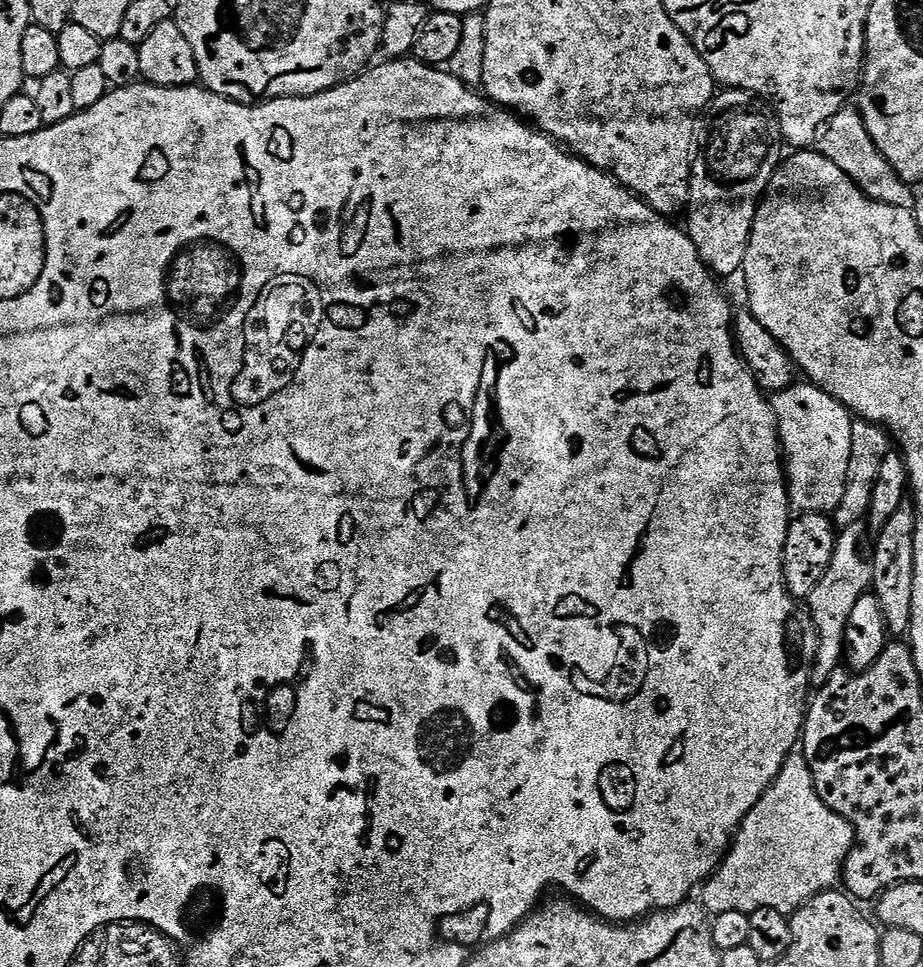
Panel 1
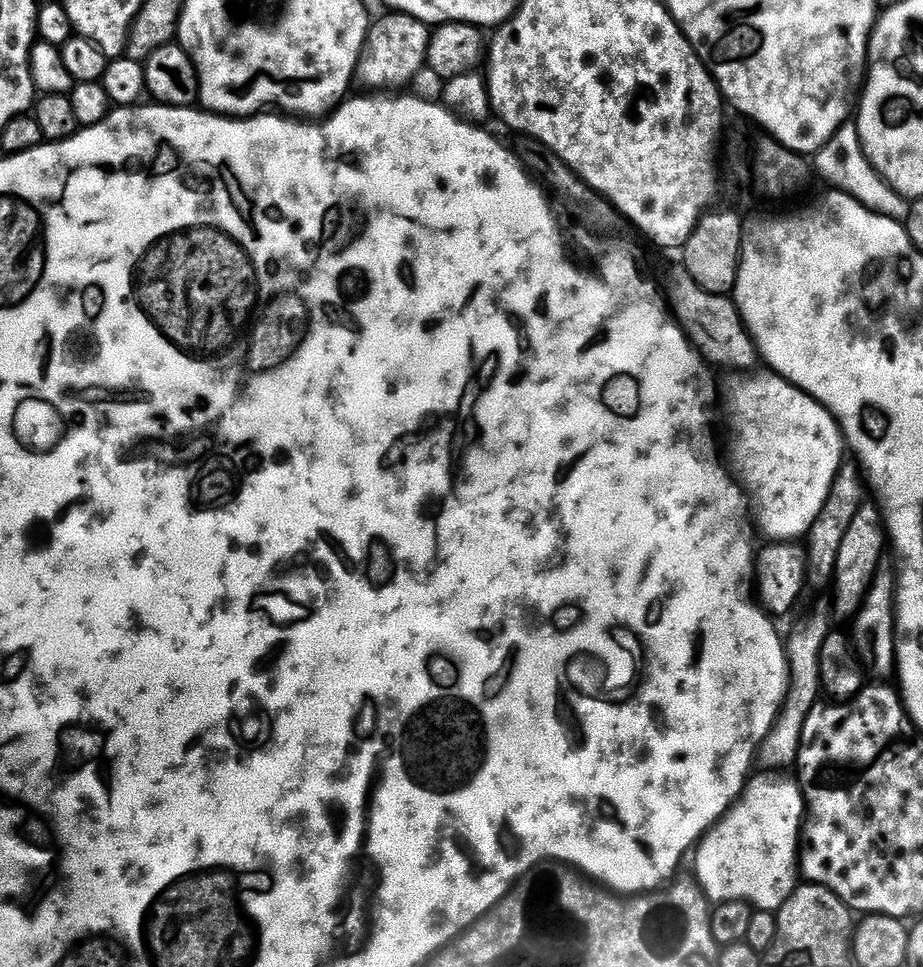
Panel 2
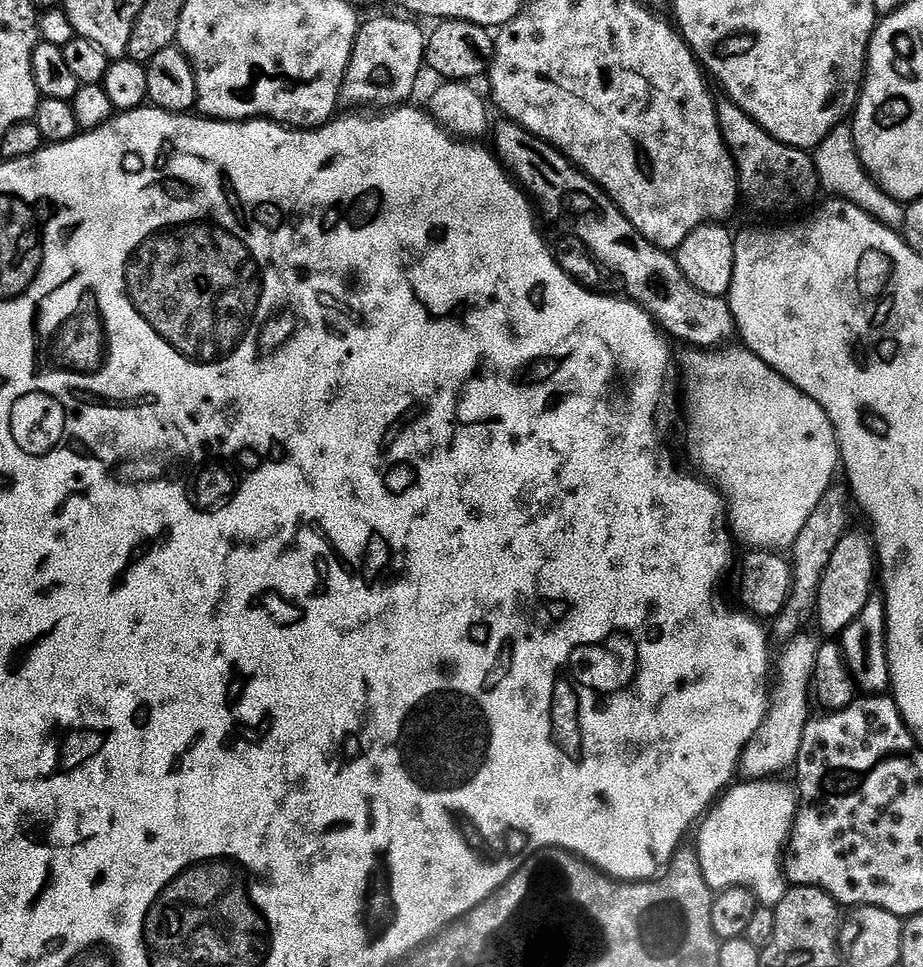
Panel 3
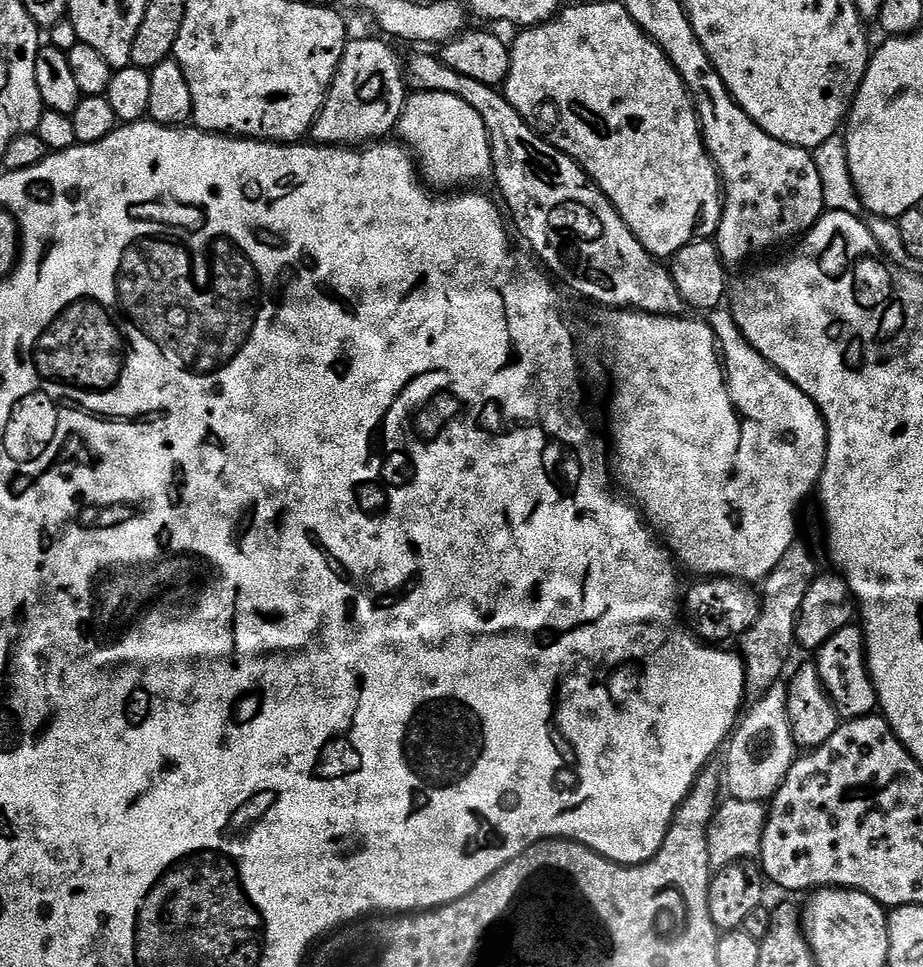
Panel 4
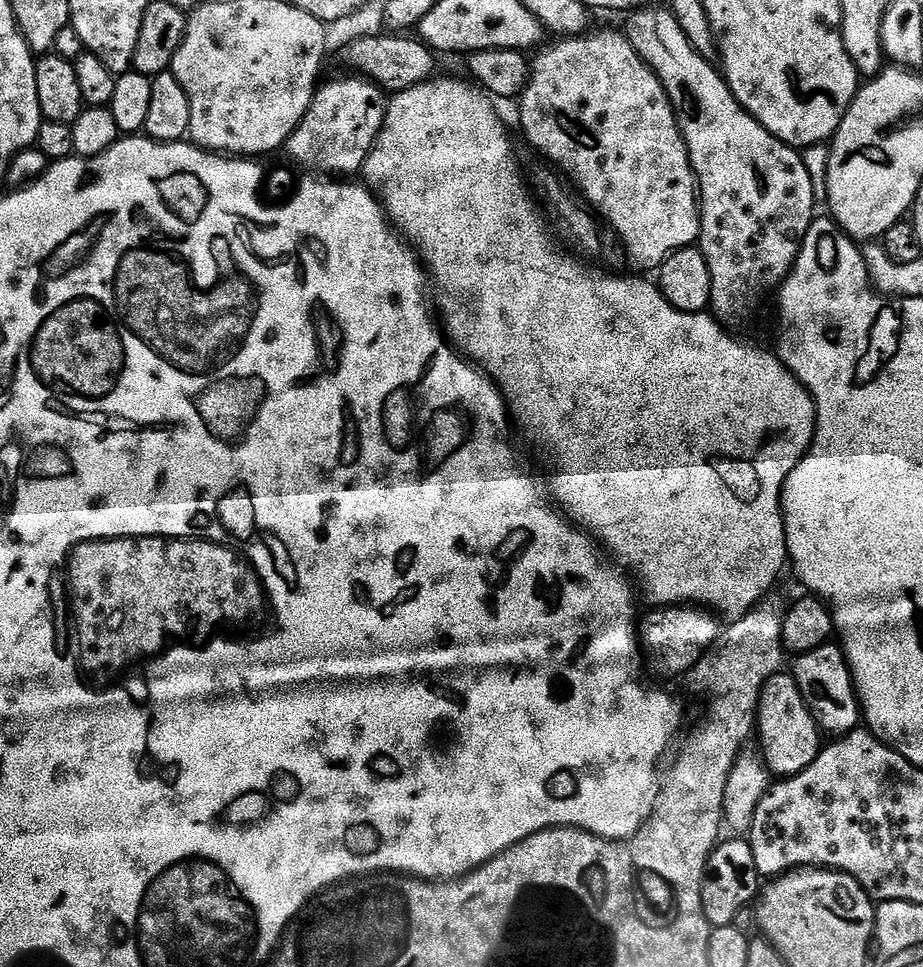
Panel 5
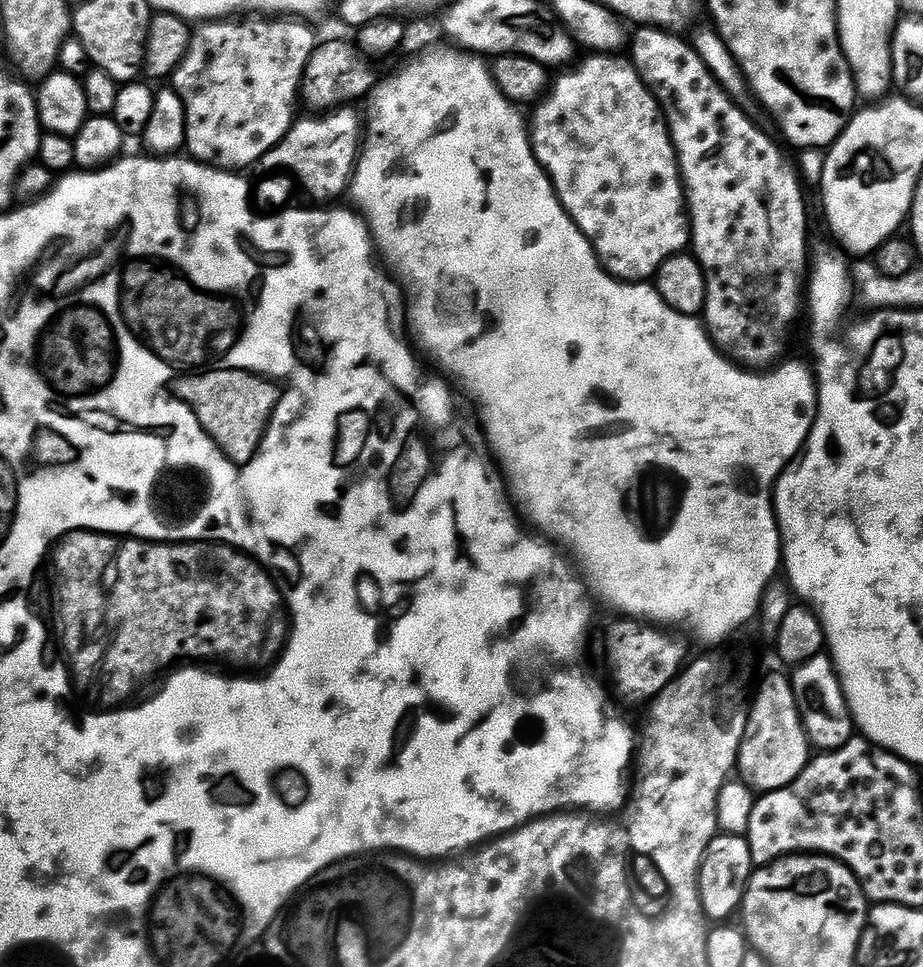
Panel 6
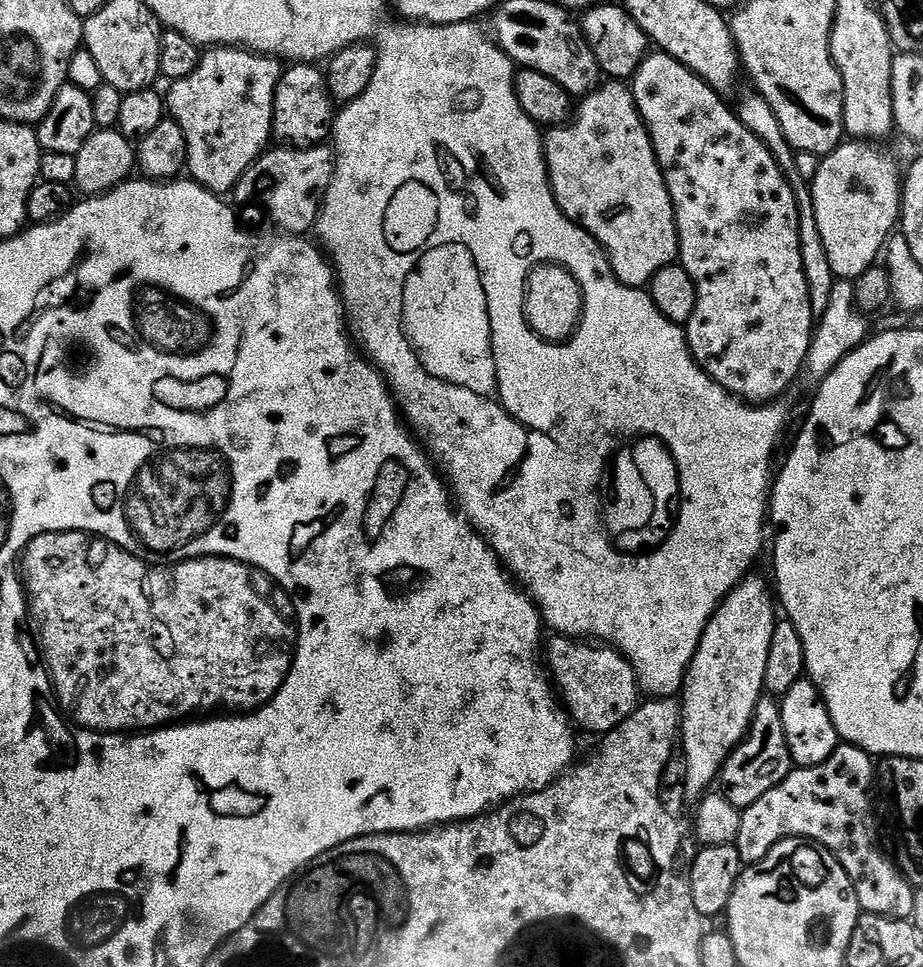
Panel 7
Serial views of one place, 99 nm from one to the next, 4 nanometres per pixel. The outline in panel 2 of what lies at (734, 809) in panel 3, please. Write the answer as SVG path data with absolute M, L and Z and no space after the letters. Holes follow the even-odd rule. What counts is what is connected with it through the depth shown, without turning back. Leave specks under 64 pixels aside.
M768 770L765 773L765 776L753 775L749 779L744 793L695 849L694 880L713 905L745 900L753 909L765 908L772 914L797 888L802 829L806 824L804 792L793 777L791 780L783 776L783 771Z

